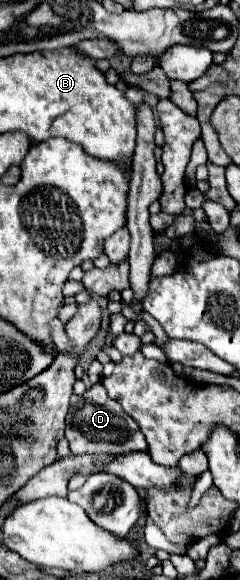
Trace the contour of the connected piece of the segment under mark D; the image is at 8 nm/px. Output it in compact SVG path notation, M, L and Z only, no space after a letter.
M101 382L93 384L85 390L83 396L73 394L71 406L67 414L67 430L65 438L69 440L71 454L91 454L91 452L105 452L105 454L129 454L129 452L145 452L147 442L141 434L137 422L121 408L119 402L107 396Z

